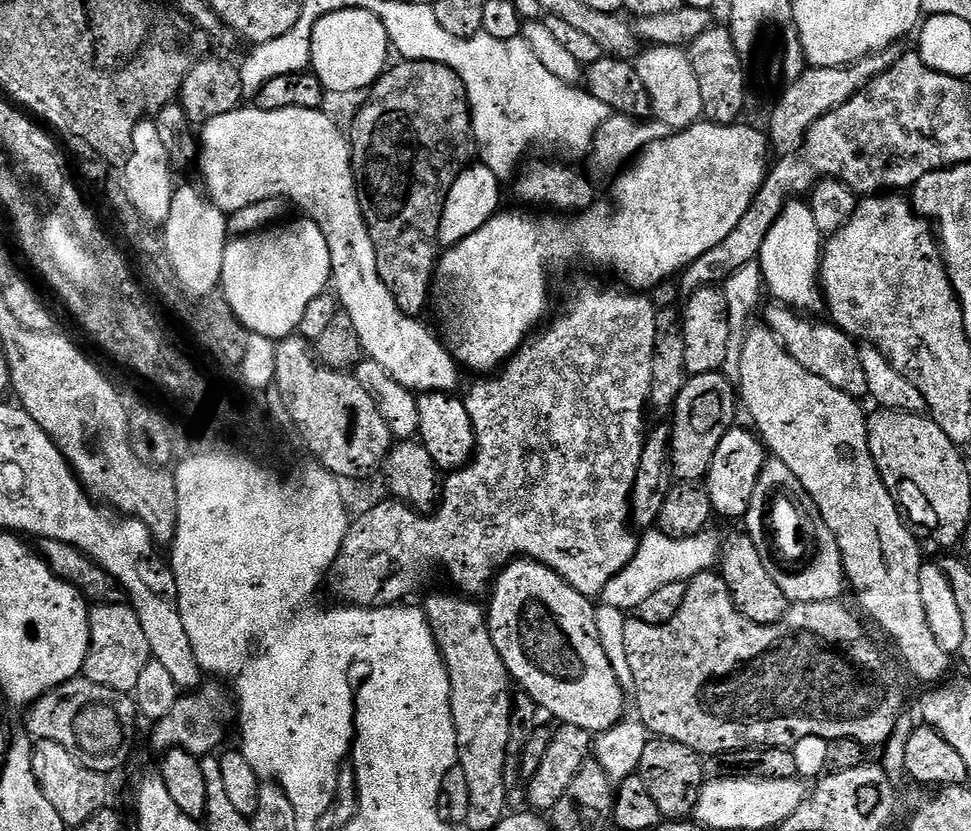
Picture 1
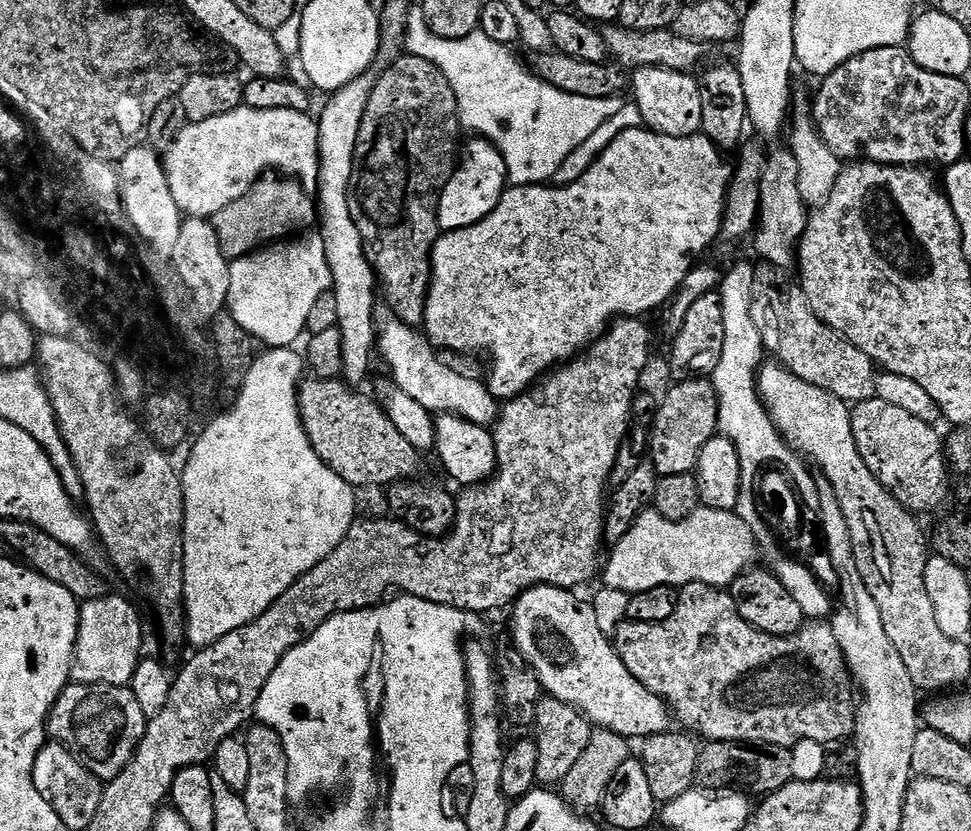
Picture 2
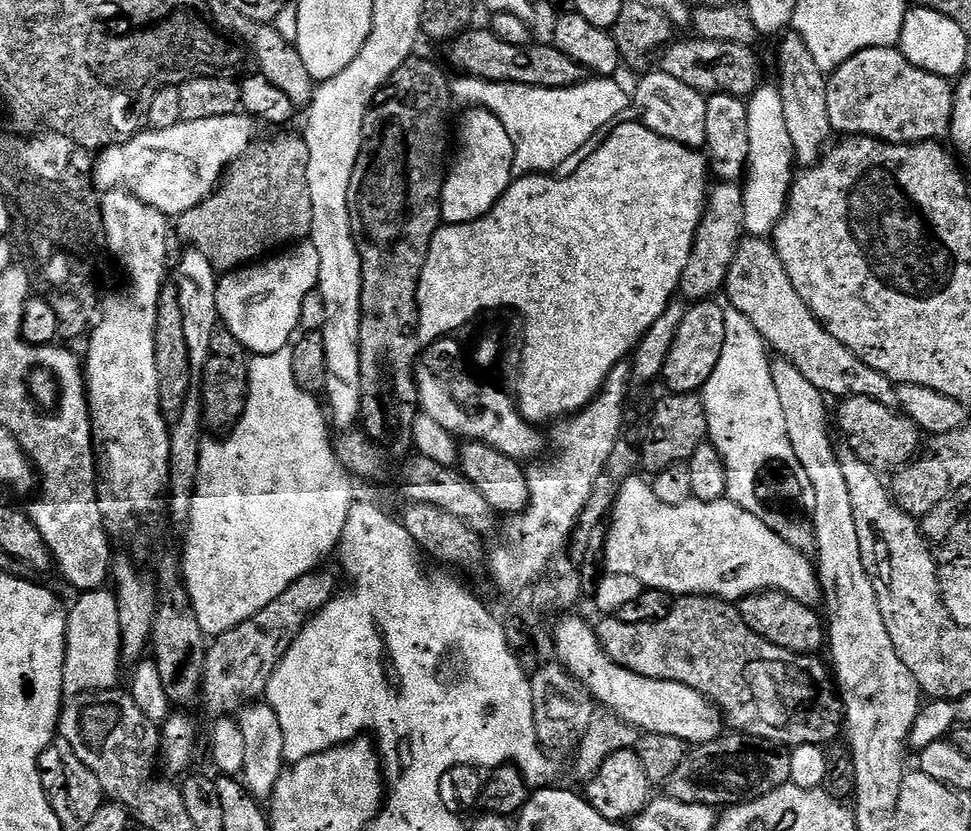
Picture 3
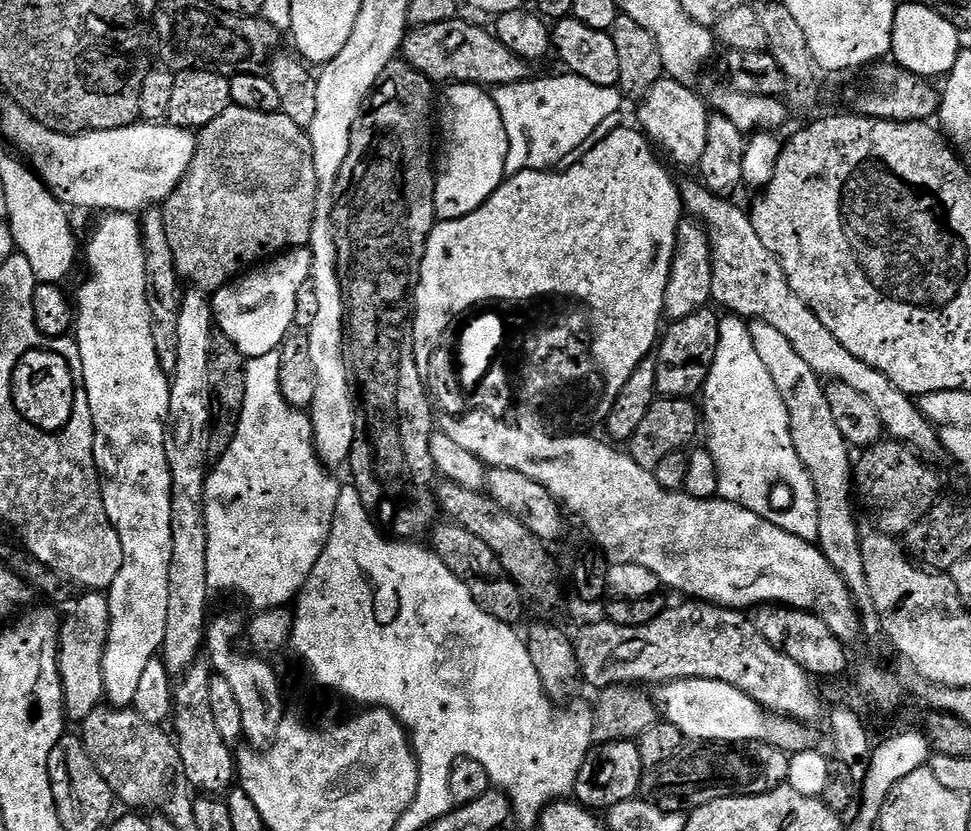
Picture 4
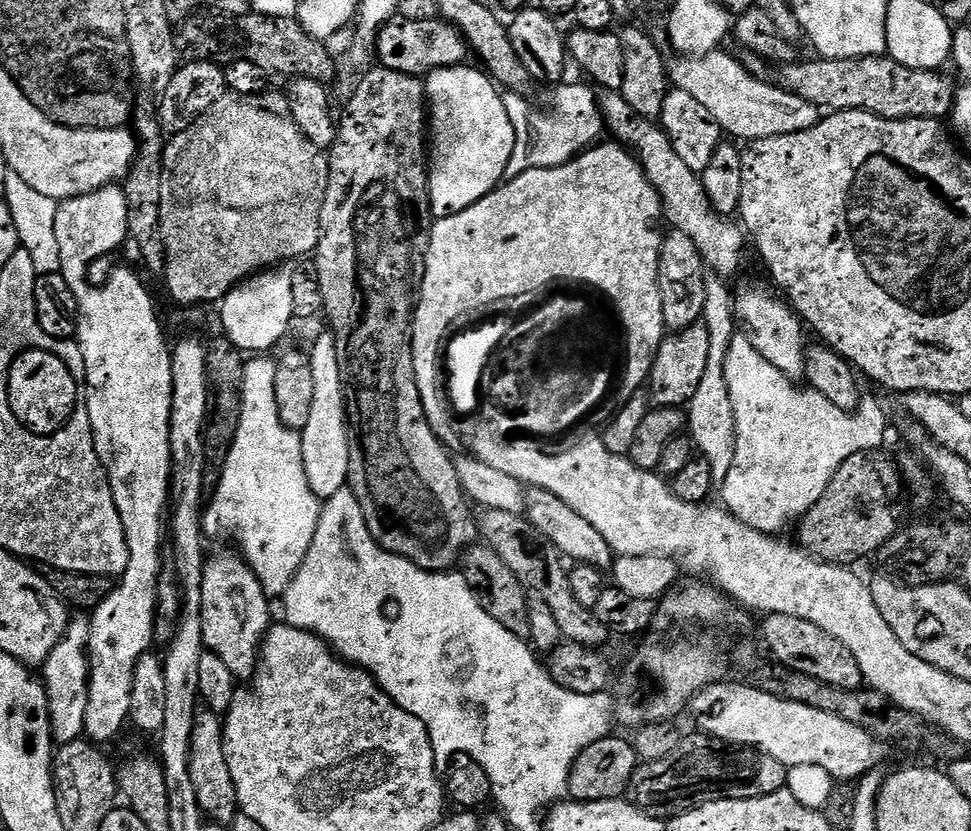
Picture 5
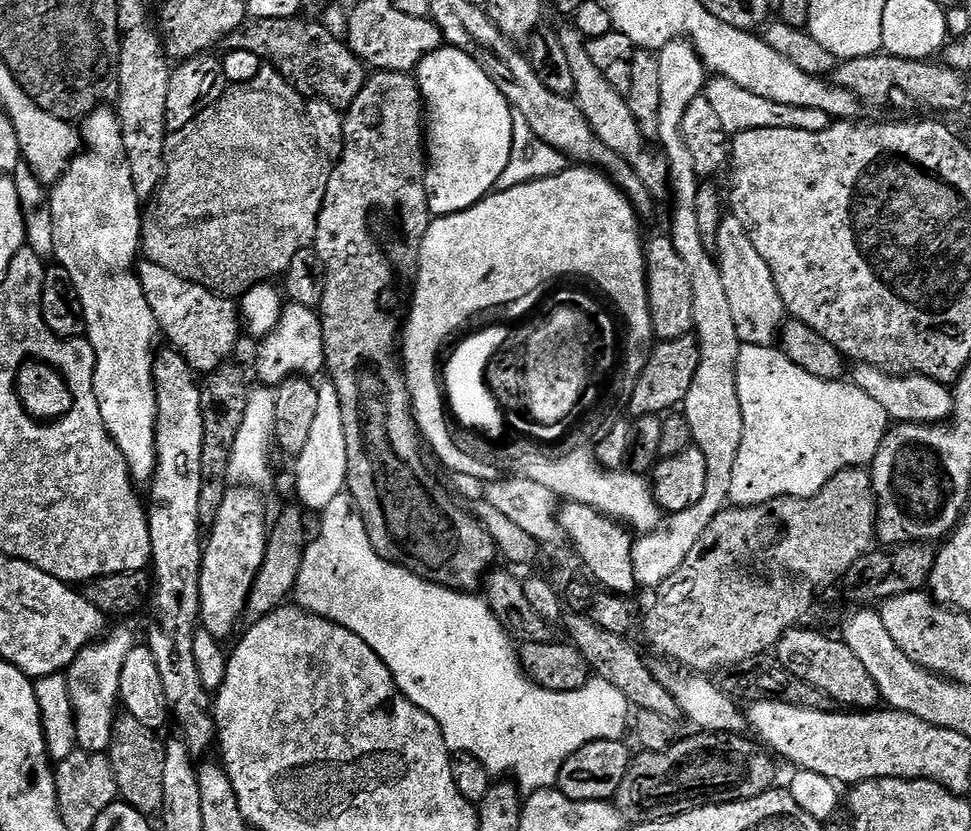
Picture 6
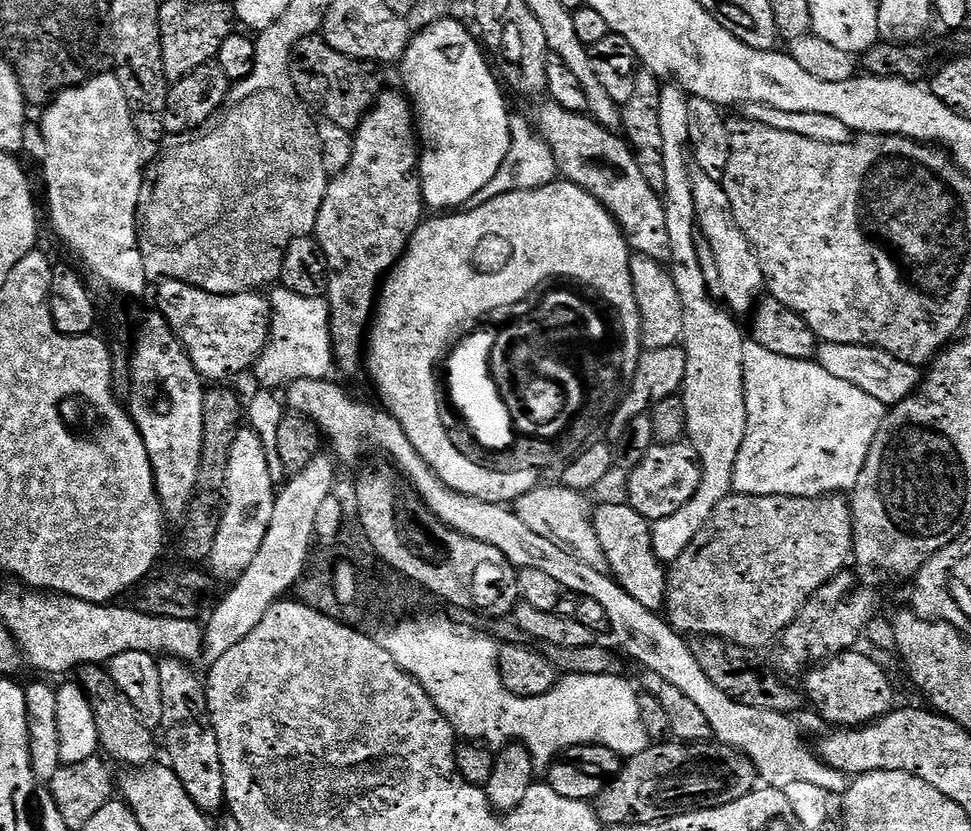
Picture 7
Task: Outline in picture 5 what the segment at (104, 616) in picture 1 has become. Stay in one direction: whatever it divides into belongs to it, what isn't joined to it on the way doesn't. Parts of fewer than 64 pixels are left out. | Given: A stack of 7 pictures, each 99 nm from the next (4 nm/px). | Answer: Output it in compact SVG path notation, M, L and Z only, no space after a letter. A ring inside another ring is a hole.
M73 615L68 621L66 634L58 642L58 646L50 650L50 654L44 659L42 665L42 679L50 710L52 738L57 745L69 744L84 736L86 706L90 703L88 643L91 625L92 621L87 615Z

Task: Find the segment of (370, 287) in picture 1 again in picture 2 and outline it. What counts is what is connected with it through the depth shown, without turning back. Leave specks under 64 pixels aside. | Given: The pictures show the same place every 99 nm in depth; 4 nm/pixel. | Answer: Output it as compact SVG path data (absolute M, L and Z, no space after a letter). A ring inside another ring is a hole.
M247 106L234 109L230 114L218 118L206 118L206 122L187 123L176 135L176 140L163 153L162 161L170 193L188 218L211 218L217 216L230 202L238 202L247 194L257 180L265 174L283 174L299 180L305 188L312 190L320 182L320 147L318 134L320 125L309 113L294 110L254 110ZM395 318L381 323L378 328L378 352L388 363L390 379L414 402L426 406L433 414L449 412L475 424L495 425L498 419L498 401L493 389L472 376L463 376L440 361L441 353L429 342L423 331L409 327Z

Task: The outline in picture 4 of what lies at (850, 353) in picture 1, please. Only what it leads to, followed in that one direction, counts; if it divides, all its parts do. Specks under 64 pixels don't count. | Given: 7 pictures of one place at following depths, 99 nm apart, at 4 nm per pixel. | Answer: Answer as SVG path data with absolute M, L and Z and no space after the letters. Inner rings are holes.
M693 180L680 184L680 197L685 213L699 218L708 229L708 240L712 243L712 300L745 321L770 322L770 326L777 327L790 346L798 350L810 370L817 372L825 381L846 382L846 386L858 390L858 394L866 394L874 410L878 410L878 418L882 418L882 426L891 439L907 444L925 458L943 457L945 450L940 445L937 429L924 417L919 403L898 390L886 374L874 370L874 366L866 366L862 358L854 358L854 354L850 354L850 350L846 350L846 346L842 346L842 342L838 342L838 338L818 322L814 310L794 294L779 260L773 252L766 250L766 246L762 246L762 238L758 238L758 230L754 230L751 215L732 204L731 199L716 196L702 183Z

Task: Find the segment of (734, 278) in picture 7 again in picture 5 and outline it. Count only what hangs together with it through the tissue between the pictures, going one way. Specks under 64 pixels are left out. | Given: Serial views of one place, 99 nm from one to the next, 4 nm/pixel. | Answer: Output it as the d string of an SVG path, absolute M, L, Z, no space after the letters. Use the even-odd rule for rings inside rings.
M748 288L741 296L739 293L735 297L736 322L739 331L750 342L750 346L754 346L754 350L758 350L758 354L762 354L762 358L766 358L770 366L782 370L782 374L786 374L796 382L804 375L806 328L791 307L775 291L772 292L763 292L760 288Z

